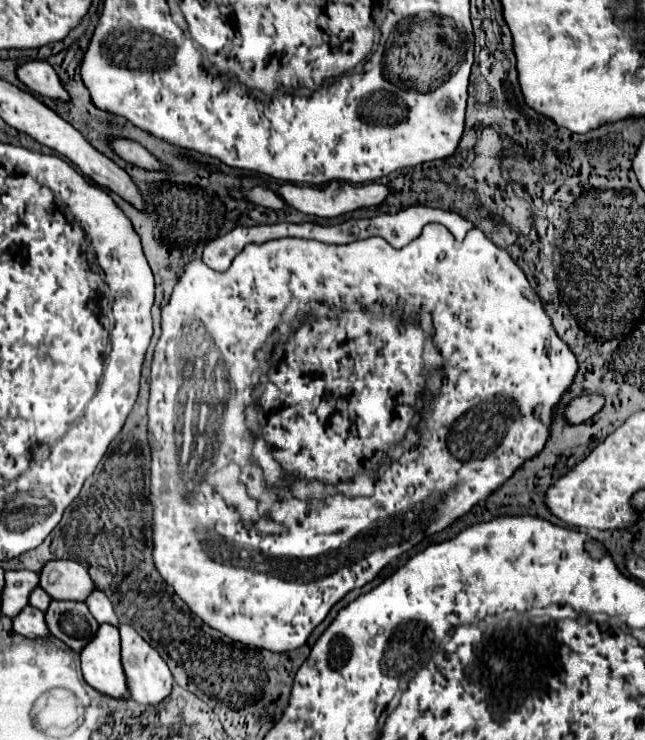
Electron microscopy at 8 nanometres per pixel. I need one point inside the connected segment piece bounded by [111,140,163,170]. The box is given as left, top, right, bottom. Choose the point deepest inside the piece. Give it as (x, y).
(132, 152)

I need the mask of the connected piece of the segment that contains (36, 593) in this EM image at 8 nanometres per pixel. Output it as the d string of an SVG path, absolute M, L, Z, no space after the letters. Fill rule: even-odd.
M37 586L31 594L29 594L29 604L31 606L35 606L35 608L39 608L39 610L47 610L47 606L49 606L49 602L51 602L51 598Z

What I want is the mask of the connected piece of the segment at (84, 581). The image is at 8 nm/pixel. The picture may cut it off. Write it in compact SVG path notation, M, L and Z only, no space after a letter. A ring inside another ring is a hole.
M49 560L41 568L41 588L53 600L77 600L83 602L95 588L87 570L73 560Z

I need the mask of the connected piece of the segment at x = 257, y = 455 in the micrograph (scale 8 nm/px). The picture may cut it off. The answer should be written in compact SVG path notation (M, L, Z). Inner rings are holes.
M427 224L427 226L425 226L425 228L423 228L423 232L421 232L421 236L419 236L419 238L415 238L415 240L413 240L413 242L411 242L411 244L407 244L407 246L403 246L403 248L401 248L401 250L397 250L397 248L393 248L393 246L391 246L391 244L387 244L387 242L385 242L385 240L381 240L381 238L365 238L365 240L357 240L357 242L351 242L351 244L345 244L345 246L329 246L329 244L323 244L323 242L317 242L317 240L301 240L301 238L281 238L281 240L269 240L269 242L265 242L265 244L261 244L261 246L255 246L255 244L249 244L249 246L247 246L247 248L245 248L245 250L243 250L243 252L241 252L241 254L237 254L237 256L235 256L235 260L233 260L233 264L231 264L231 268L229 268L229 270L227 270L227 272L213 272L213 270L211 270L211 268L207 268L207 266L205 266L205 264L203 264L203 262L201 262L201 260L193 260L193 262L191 262L191 264L187 264L187 266L185 266L185 272L183 272L183 276L181 276L181 278L179 278L179 282L177 282L177 286L175 286L175 290L173 290L173 294L171 294L171 300L169 300L169 304L167 304L167 306L165 306L165 308L163 308L163 310L161 310L161 328L163 328L163 332L161 332L161 340L159 340L159 344L157 344L157 348L155 348L155 358L153 358L153 366L151 366L151 396L149 396L149 444L151 444L151 456L153 456L153 460L151 460L151 502L153 502L153 510L155 510L155 514L153 514L153 542L155 542L155 550L153 550L153 560L155 560L155 566L157 566L157 570L159 570L159 574L161 574L161 576L163 576L163 578L165 578L165 582L169 582L169 584L171 584L171 586L173 586L173 588L175 588L175 592L177 592L177 594L179 594L179 596L181 596L181 598L183 598L183 600L185 600L185 602L187 602L187 604L189 604L189 608L191 608L191 610L193 610L193 612L195 612L195 614L197 614L197 616L199 616L199 618L201 618L201 620L203 620L203 622L207 622L207 624L209 624L209 626L211 626L211 628L215 628L215 630L219 630L219 632L223 632L223 634L225 634L225 636L229 636L229 638L231 638L231 640L235 640L235 642L241 642L241 644L247 644L247 646L257 646L257 648L267 648L267 650L273 650L273 652L287 652L287 650L295 650L295 648L299 648L299 646L303 646L303 644L305 644L305 642L307 642L307 638L309 638L309 634L311 634L311 632L313 632L313 630L315 630L315 628L317 628L317 626L319 626L319 624L321 624L321 622L323 622L323 620L325 620L325 616L327 616L327 614L329 614L329 610L331 610L331 608L333 608L333 606L335 606L335 604L337 604L337 602L339 602L339 600L341 600L341 598L343 598L343 596L345 596L345 594L349 594L349 592L351 592L351 590L353 590L353 588L361 588L361 586L365 586L365 584L369 584L369 582L371 582L371 580L373 580L373 578L375 578L375 576L377 576L377 574L379 574L379 572L381 572L381 570L383 570L383 568L385 568L385 566L387 566L387 564L389 564L389 562L391 562L391 560L395 560L395 558L399 558L399 556L401 556L401 554L403 554L403 552L407 552L407 550L411 550L411 548L413 548L413 546L417 546L417 544L419 544L419 542L421 542L421 540L423 540L423 538L427 538L427 536L431 536L431 534L435 534L435 532L441 532L441 530L445 530L445 528L447 528L447 526L449 526L449 524L453 524L453 522L455 522L455 520L457 520L457 518L461 518L461 516L463 516L463 514L465 514L465 512L469 512L469 510L471 510L471 508L473 508L473 506L475 506L475 504L477 504L477 502L481 502L481 500L485 500L485 498L487 498L487 496L489 496L489 494L491 494L491 492L493 492L493 490L495 490L495 488L497 488L497 486L501 486L501 484L503 484L503 482L505 482L505 480L507 480L507 478L509 478L509 476L511 476L511 474L513 474L513 472L515 472L515 470L517 470L517 468L519 468L519 466L521 466L521 464L523 464L523 462L525 462L525 460L527 460L527 458L531 458L531 456L535 456L535 454L537 454L537 452L541 452L541 448L543 448L543 446L545 446L545 442L547 442L547 436L549 436L549 424L551 424L551 414L553 414L553 408L555 408L555 404L557 404L557 402L559 402L559 398L561 398L561 394L563 394L563 392L565 392L565 390L567 390L567 388L569 388L569 386L571 386L571 382L573 382L573 376L575 376L575 372L577 372L577 358L575 358L575 354L573 354L573 352L571 352L571 350L569 350L569 348L567 348L567 344L565 344L565 342L563 342L563 340L561 340L561 338L559 338L559 336L557 336L557 334L555 334L555 330L553 330L553 326L551 326L551 320L549 320L549 318L547 318L547 314L545 314L545 310L543 310L543 306L541 306L541 300L539 300L539 296L537 296L537 292L535 292L535 290L533 290L533 288L531 288L531 284L529 284L529 282L527 282L527 278L525 278L525 274L523 274L523 272L521 272L521 268L519 268L519 266L517 266L517 264L515 264L515 262L513 262L513 258L511 258L511 256L509 256L509 254L507 254L507 252L505 252L505 250L499 250L499 248L497 248L497 246L495 246L495 244L493 244L493 242L491 242L491 240L487 240L487 238L485 238L485 234L483 234L483 232L481 232L481 230L477 230L477 228L473 228L473 230L469 230L469 232L467 232L467 236L465 236L465 238L463 238L463 240L461 240L461 242L459 242L459 240L457 240L457 238L455 238L455 236L453 236L453 234L451 234L451 232L449 232L449 230L447 230L447 228L445 228L445 226L441 226L441 224ZM373 304L381 304L381 306L387 306L387 308L391 308L391 310L393 310L393 312L391 312L391 314L389 314L389 312L371 312L371 308L373 308ZM403 306L409 306L409 308L413 308L413 310L419 310L419 312L427 312L427 314L431 314L431 320L433 320L433 344L435 344L435 348L437 348L437 350L439 350L439 352L441 352L441 356L443 356L443 358L445 358L445 362L447 362L447 364L445 364L445 366L443 366L443 370L441 370L441 374L443 374L443 378L441 378L441 392L439 392L439 394L435 394L435 396L433 396L433 398L429 398L429 400L427 400L427 404L425 404L425 402L423 402L423 406L421 406L421 412L419 412L419 414L421 414L421 428L417 428L417 436L419 436L419 442L417 442L417 444L415 444L415 446L413 446L413 448L411 448L411 450L405 450L405 449L398 449L398 448L397 448L397 447L398 447L398 446L397 446L397 445L394 445L394 446L392 446L392 447L391 447L391 448L390 448L390 449L389 449L389 450L388 450L388 452L387 452L387 455L388 455L388 457L389 457L389 459L391 459L391 460L393 460L393 462L385 462L385 464L383 464L383 466L381 466L381 468L379 468L379 470L375 470L375 492L374 492L374 483L373 483L373 481L372 481L372 480L371 480L371 479L370 479L370 476L369 476L369 475L368 475L368 474L367 474L367 472L366 472L366 471L358 471L358 473L357 473L357 475L356 475L356 476L355 476L355 477L354 477L354 480L353 480L353 481L352 481L352 482L350 482L350 483L347 483L347 482L343 482L343 481L339 481L339 482L338 482L338 483L337 483L337 484L323 484L323 483L322 483L322 482L320 482L320 481L318 481L318 480L313 480L313 481L305 481L305 480L303 480L303 479L297 479L297 481L296 481L296 482L297 482L297 484L294 484L294 485L292 485L292 486L291 486L291 487L290 487L290 489L289 489L289 490L290 490L290 492L291 492L291 493L292 493L292 494L293 494L293 495L294 495L294 496L295 496L295 497L296 497L296 498L298 498L298 499L300 499L300 500L302 500L302 501L305 501L305 502L306 502L306 503L311 503L311 502L312 502L312 501L314 501L314 500L317 500L317 501L323 501L323 502L317 502L317 504L307 504L307 510L305 510L305 514L301 514L301 516L295 516L295 518L291 518L291 522L289 522L289 520L285 520L285 522L283 522L283 524L285 524L285 526L287 526L287 530L289 530L289 532L283 532L283 531L285 531L285 529L284 529L284 527L283 527L283 526L282 526L282 525L279 525L279 524L277 524L277 523L275 523L275 522L273 522L273 521L272 521L272 520L271 520L271 519L270 519L270 518L262 518L262 519L260 519L260 520L258 520L258 521L254 521L254 518L255 518L255 516L256 516L256 513L257 513L257 502L256 502L256 501L255 501L255 500L254 500L254 499L250 499L250 497L248 497L248 496L246 496L246 495L245 495L245 487L244 487L244 485L243 485L243 484L242 484L242 483L241 483L241 482L240 482L240 481L239 481L239 477L229 477L229 471L228 471L228 469L229 469L229 466L228 466L228 465L229 465L229 464L230 464L230 463L232 463L232 462L235 462L235 463L237 463L237 464L243 464L243 463L245 463L245 464L246 464L246 463L247 463L247 464L248 464L248 458L247 458L247 457L250 457L250 455L251 455L251 462L253 462L253 463L254 463L254 464L257 464L257 465L258 465L258 466L259 466L259 467L260 467L260 468L261 468L261 469L262 469L262 470L263 470L263 477L264 477L264 479L265 479L265 481L266 481L266 486L267 486L267 487L268 487L268 488L272 488L272 487L274 487L274 486L275 486L275 485L276 485L276 481L278 481L278 480L279 480L279 479L280 479L280 478L281 478L281 476L282 476L282 474L281 474L281 473L278 473L278 472L276 472L276 465L277 465L277 463L276 463L276 461L275 461L275 460L274 460L274 459L273 459L273 450L275 450L275 458L277 458L277 462L279 462L279 464L281 464L281 466L283 466L283 470L285 470L285 474L289 474L289 476L291 476L291 478L297 478L297 476L305 476L305 478L309 478L309 480L311 480L311 478L321 478L321 480L327 480L327 482L337 482L337 480L349 480L349 478L351 478L351 476L353 476L353 474L355 474L355 472L357 472L357 470L359 470L359 466L361 466L361 464L365 464L365 466L367 466L367 470L371 470L371 468L373 468L373 466L371 466L371 458L373 458L373 456L375 456L375 454L385 454L385 450L387 450L387 448L389 448L389 444L391 444L391 440L393 440L393 442L395 442L395 440L403 440L403 438L405 438L405 430L407 430L407 428L409 428L409 424L411 424L411 420L413 420L413 408L415 408L415 400L417 400L417 398L427 398L427 396L431 396L431 392L429 392L429 390L427 390L427 388L425 388L425 380L423 380L423 378L419 378L419 360L421 360L421 348L423 348L423 332L421 332L421 330L419 330L419 326L417 326L417 324L415 324L415 322L411 322L411 320L409 320L409 322L403 322L403 320L401 320L401 318L399 318L399 314L395 314L395 312L397 312L397 308L403 308ZM313 316L315 316L315 320L313 320L313 322L311 322L311 326L301 326L301 318L303 318L303 322L305 322L305 320L307 320L307 318L313 318ZM279 324L287 324L287 328L285 328L285 332L287 332L287 334L293 334L293 332L295 332L295 328L297 328L297 326L301 326L301 328L299 328L299 330L297 330L297 332L295 332L295 336L293 336L293 338L291 338L291 340L289 340L289 342L287 342L287 346L285 346L285 348L283 348L283 352L281 352L281 362L279 362L279 364L277 364L277 366L275 366L275 370L273 370L273 372L271 372L271 382L269 382L269 384L267 384L267 386L265 386L265 390L263 390L263 394L261 394L261 400L259 400L259 404L263 404L263 408L265 408L265 412L267 412L267 424L265 424L265 428L263 428L263 436L267 436L267 440L269 440L269 444L271 444L271 445L265 445L265 441L264 441L264 440L263 440L263 439L262 439L262 438L258 438L258 439L257 439L257 440L256 440L256 442L255 442L255 443L254 443L254 440L255 440L255 439L254 439L254 437L253 437L253 435L252 435L252 438L251 438L251 432L250 432L250 431L249 431L249 430L248 430L248 429L247 429L247 428L246 428L246 427L245 427L245 420L244 420L244 416L243 416L243 410L244 410L244 408L245 408L245 406L249 406L249 404L255 404L255 402L257 402L257 398L259 398L259 396L257 396L257 392L255 392L255 388L257 388L257 384L259 384L259 378L261 378L261 374L263 374L263 370L261 370L261 366L259 366L259 360L257 360L257 352L259 352L259 350L263 350L263 348L265 348L265 342L267 342L267 340L269 340L269 334L271 334L271 332L273 332L273 330L275 330L275 328L277 328L277 326L279 326ZM211 471L219 471L219 472L216 472L216 473L215 473L215 474L214 474L214 475L213 475L213 477L212 477L212 480L211 480L211 481L210 481L210 482L208 482L208 483L209 483L209 484L210 484L210 485L211 485L211 486L212 486L212 487L213 487L213 488L214 488L214 489L215 489L215 490L216 490L216 491L217 491L217 492L218 492L218 493L219 493L219 494L221 494L221 495L222 495L222 497L223 497L223 498L224 498L224 499L225 499L225 501L226 501L226 503L227 503L227 504L225 504L225 502L219 502L219 494L217 494L217 492L215 492L215 490L213 490L213 488L211 488L211 486L209 486L209 484L207 484L207 480L205 480L205 478L207 478L207 474L209 474L209 472L211 472ZM326 493L327 493L327 494L331 494L331 495L333 495L333 496L329 496L329 500L324 500L324 495L325 495L325 494L326 494ZM245 560L257 560L257 564L253 564L253 568L249 568L249 564L245 564Z

